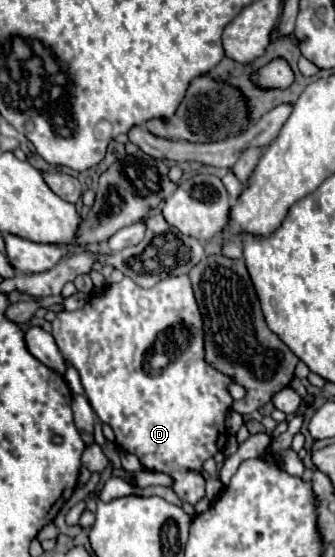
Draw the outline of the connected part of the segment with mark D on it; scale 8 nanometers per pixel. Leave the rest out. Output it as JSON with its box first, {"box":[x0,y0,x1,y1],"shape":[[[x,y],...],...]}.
{"box":[52,274,232,504],"shape":[[[186,274],[174,276],[160,280],[160,284],[148,290],[124,278],[118,284],[106,286],[102,294],[92,294],[82,308],[58,312],[52,322],[52,336],[64,360],[78,370],[94,412],[104,424],[112,426],[118,449],[136,454],[148,470],[174,476],[172,488],[182,502],[196,504],[204,498],[206,482],[200,470],[202,462],[212,458],[226,444],[228,432],[224,420],[232,406],[232,396],[228,394],[232,378],[216,372],[216,368],[204,360],[202,316],[190,278]]]}

